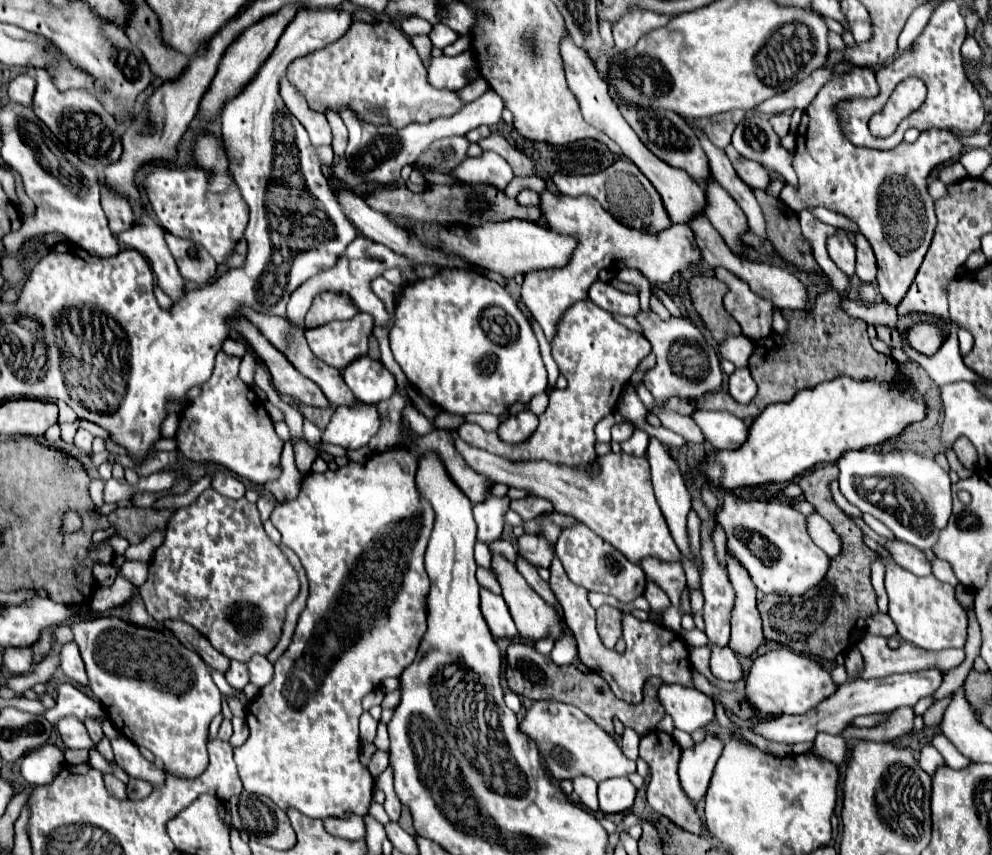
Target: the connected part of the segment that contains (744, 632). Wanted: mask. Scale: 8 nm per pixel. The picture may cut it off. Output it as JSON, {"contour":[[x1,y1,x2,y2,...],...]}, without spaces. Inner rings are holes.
{"contour":[[727,552,727,572,729,572,729,582,735,590,729,646,739,656,753,656,763,642,761,618,755,604,757,586,753,584,749,572,745,572,741,564,737,564,737,558,731,552]]}

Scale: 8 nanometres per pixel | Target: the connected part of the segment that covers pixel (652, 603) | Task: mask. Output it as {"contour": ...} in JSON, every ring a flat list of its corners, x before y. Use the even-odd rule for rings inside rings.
{"contour":[[647,580,647,588,645,588,645,598,649,602,649,608,651,608,651,616,661,616,665,608,671,606,669,598,665,596,665,592,661,592,661,588,657,588,653,584,653,580]]}

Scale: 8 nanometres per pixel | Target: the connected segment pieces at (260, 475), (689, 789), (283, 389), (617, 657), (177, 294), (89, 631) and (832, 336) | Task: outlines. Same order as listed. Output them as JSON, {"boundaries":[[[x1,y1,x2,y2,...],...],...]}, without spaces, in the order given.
{"boundaries":[[[217,352,211,378,203,384,199,398,179,412,177,442,179,452,193,462,213,462,229,468,231,472,255,484,267,484,281,476,281,450,283,440,275,434,273,422,257,400,253,388,239,378,239,356]],[[707,736,703,742,695,744,693,748,683,750,679,762,679,782,693,804,697,804,705,796,711,772,721,752,723,744,711,736]],[[235,320,231,324,231,328,237,330,251,344,255,354,261,358,261,362,271,372,273,388,279,394,293,396,293,398,301,400,303,404,317,406,317,408,329,406,329,400,325,400,325,394,317,388,317,384,313,384,309,378,301,376,301,372,297,372,297,368,293,368,293,364,289,364,285,354,275,350,269,344,269,340,265,340,265,336,261,336,261,332,257,332,257,328,253,328,253,324,249,324,249,320]],[[553,558,549,566,551,578,549,586,553,588,557,600,561,602,561,608,565,612,565,622,575,632,577,640,577,652,579,658,599,676,605,678,605,682,611,686,613,694,625,702,637,704,643,700,643,686,647,678,657,676,665,684,681,684,681,686,693,686,693,672,691,672,691,660,689,660,689,648,681,636,677,636,673,630,665,628,663,624,651,622,651,620,637,620,633,614,623,614,623,638,627,642,625,652,617,652,615,648,605,648,601,642,597,630,595,630,595,608,589,604,587,590,573,584,563,570,563,564]],[[141,216,137,218,135,226,121,232,117,236,119,240,123,240,123,244,127,244,129,248,139,250,141,254,145,254,145,258,151,264,151,270,157,278,157,286,163,288,163,292,173,300,181,300,181,296,185,296,187,292,187,282,185,278,181,278,175,260,171,256,171,252,167,250,165,238,163,238,163,228,151,220,149,216]],[[93,616,85,620,75,620,71,624,71,630,87,668,89,688,93,690,95,698,103,704,117,732,129,738,133,744,149,748,165,770,189,778,199,776,207,766,209,722,213,720,213,716,221,712,221,692,211,680,211,670,207,668,203,658,193,650,187,650,171,634,141,628,113,616]],[[827,290,817,296,815,306,805,312,783,310,787,320,787,332,771,332,767,338,753,340,753,354,749,358,749,370,757,382,757,394,751,402,741,404,737,400,713,400,713,394,705,394,697,400,697,408,703,410,725,410,733,412,737,418,753,420,761,414,765,406,775,402,791,400,803,388,815,388,825,380,837,376,849,376,853,380,879,380,883,384,893,384,903,372,903,366,889,354,881,354,871,346,867,336,867,324,859,318,851,318,843,306,839,294]]]}

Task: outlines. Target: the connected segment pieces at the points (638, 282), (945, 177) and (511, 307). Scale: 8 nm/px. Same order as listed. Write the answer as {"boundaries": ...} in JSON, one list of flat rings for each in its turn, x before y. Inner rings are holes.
{"boundaries":[[[622,268,617,271,616,278,619,281,630,283,638,287,641,310,644,312,651,310,649,304,652,295,651,284,643,274,632,268]],[[953,162,953,164,949,164,949,166,945,166,945,168,939,170,939,180,941,180,943,184,959,182,959,180,963,180,965,176,967,176,967,172,965,172,965,168,963,168,959,162]],[[441,270,433,278,425,278,425,280,417,280,415,284,409,284,399,298,397,322,389,332,389,340,391,340,393,358,405,372,409,384,415,386,419,392,423,392,441,410,447,410,451,414,465,416,469,412,491,412,495,416,501,416,505,414,507,406,515,402,527,404,533,396,545,392,547,388,547,370,529,320,525,318,525,314,519,310,511,294,501,284,483,278,475,272],[487,306,501,306,505,312,509,312,515,318,515,322,519,324,519,338,513,344,507,346,495,344,481,330,479,320]]]}

